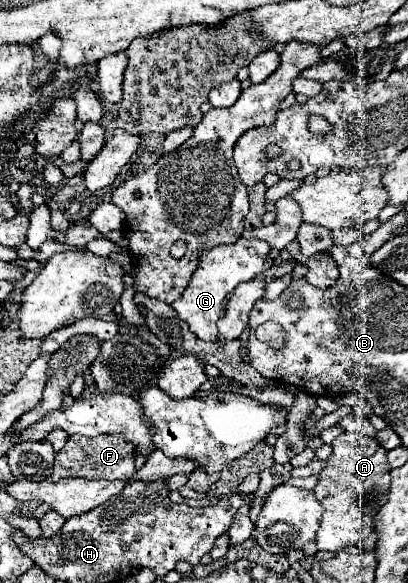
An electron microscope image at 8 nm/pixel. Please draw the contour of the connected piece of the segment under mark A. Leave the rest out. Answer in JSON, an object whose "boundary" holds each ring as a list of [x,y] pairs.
{"boundary":[[[342,433],[332,443],[332,455],[328,457],[326,467],[320,473],[318,485],[314,487],[314,495],[322,505],[324,513],[320,517],[320,529],[316,533],[316,545],[320,551],[342,551],[348,545],[356,545],[360,549],[374,549],[378,535],[374,529],[374,517],[378,507],[386,505],[386,497],[390,491],[390,465],[388,465],[388,451],[372,437],[360,433]]]}

